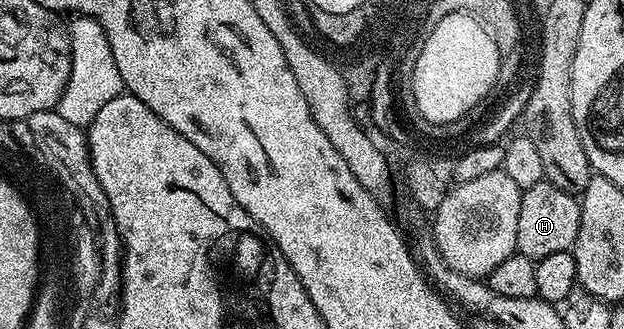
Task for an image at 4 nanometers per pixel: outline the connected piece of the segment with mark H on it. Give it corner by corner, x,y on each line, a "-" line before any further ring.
549,181
534,183
534,187
525,189
520,194
516,252
538,262
557,251
569,251
578,239
579,226
580,202
573,194
554,187
554,183

